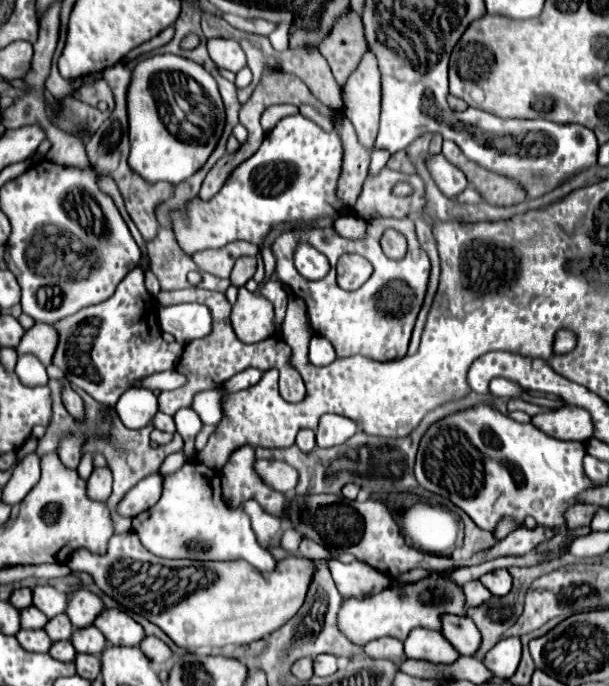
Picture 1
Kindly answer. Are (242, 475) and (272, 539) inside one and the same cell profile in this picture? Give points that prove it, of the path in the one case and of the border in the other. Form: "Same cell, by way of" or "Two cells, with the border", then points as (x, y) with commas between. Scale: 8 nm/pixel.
Two cells, with the border (239, 508), (239, 506), (243, 502), (254, 500), (257, 501), (262, 506), (262, 509), (265, 509), (268, 513), (275, 515), (277, 518), (284, 519)

